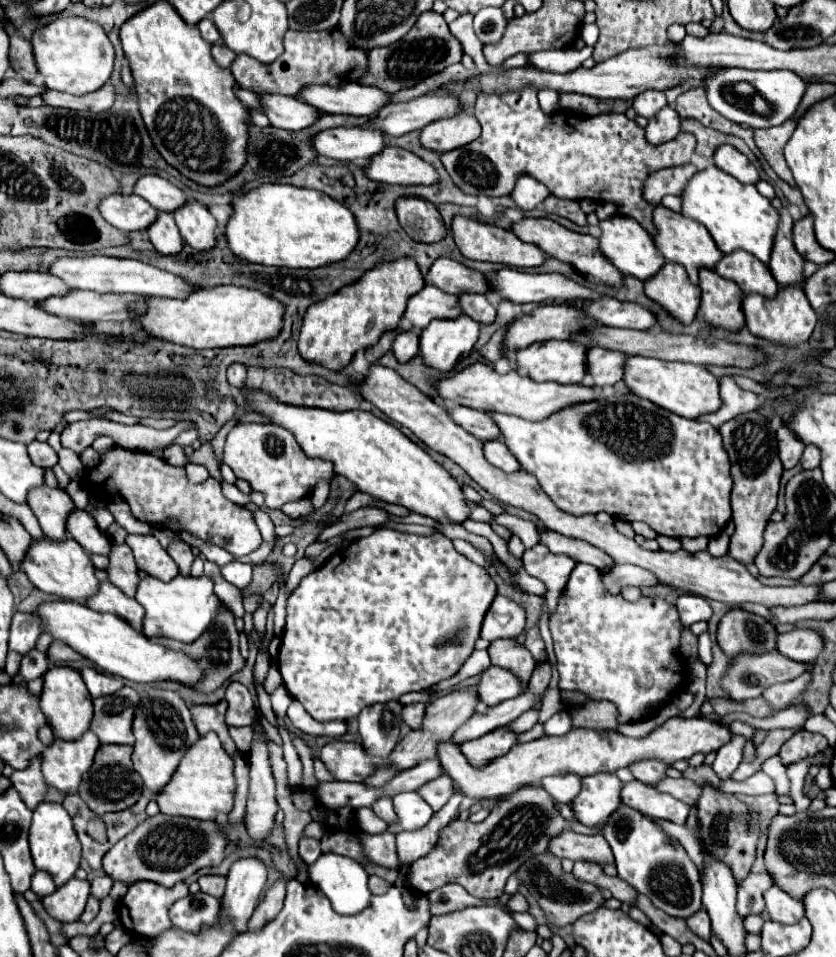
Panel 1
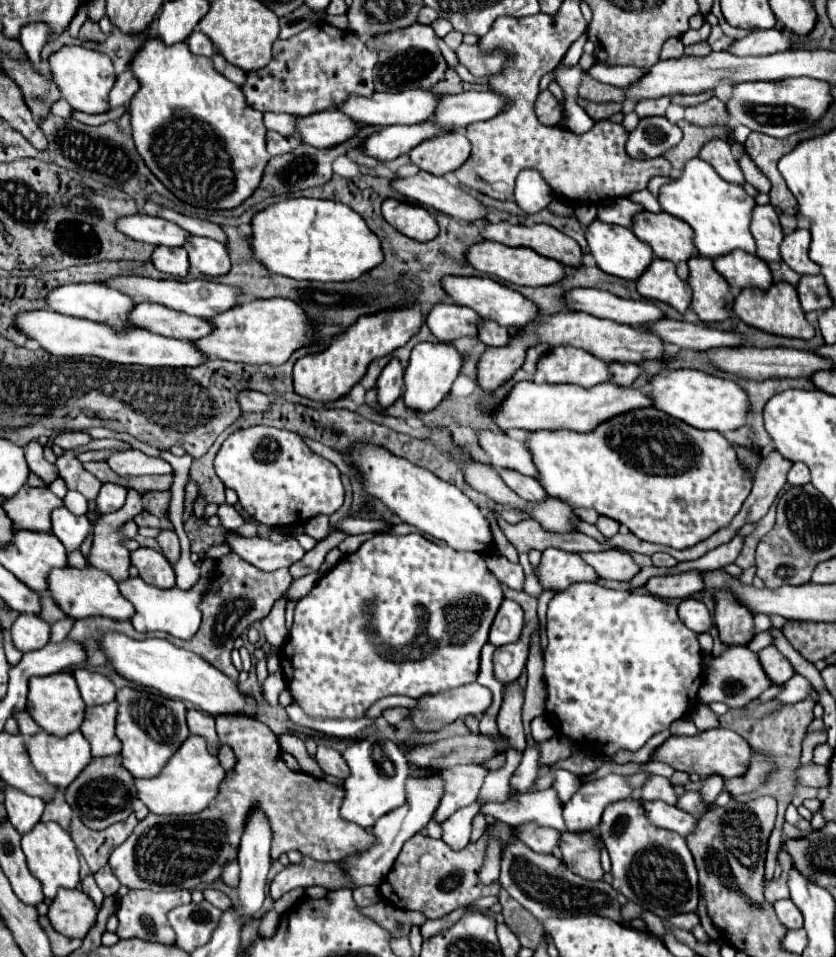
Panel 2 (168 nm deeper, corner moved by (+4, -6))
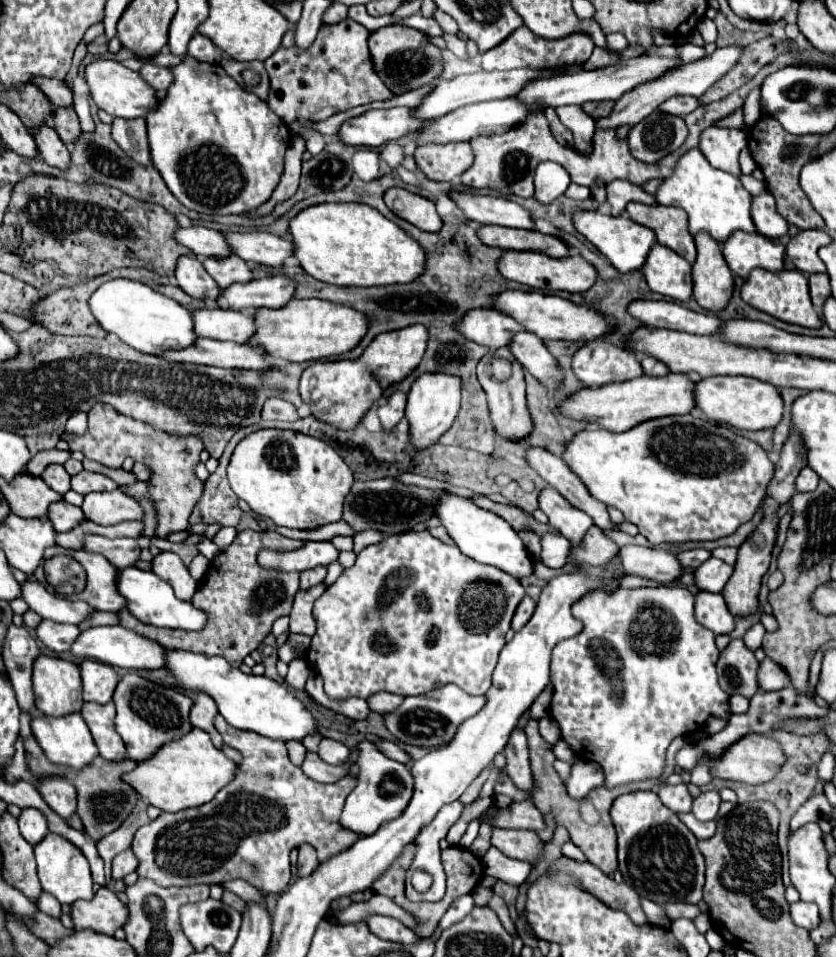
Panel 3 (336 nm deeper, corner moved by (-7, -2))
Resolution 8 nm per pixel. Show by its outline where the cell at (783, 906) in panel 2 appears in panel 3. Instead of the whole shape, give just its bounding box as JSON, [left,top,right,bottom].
[790,902,820,930]

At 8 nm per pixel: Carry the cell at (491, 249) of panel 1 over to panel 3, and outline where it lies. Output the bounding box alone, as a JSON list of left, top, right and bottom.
[498,252,598,294]

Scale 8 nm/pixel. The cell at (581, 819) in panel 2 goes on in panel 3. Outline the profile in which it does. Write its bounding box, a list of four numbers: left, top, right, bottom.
[550,586,732,788]

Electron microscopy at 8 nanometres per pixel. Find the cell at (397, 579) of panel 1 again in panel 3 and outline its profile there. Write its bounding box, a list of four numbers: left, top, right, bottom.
[306,530,526,700]

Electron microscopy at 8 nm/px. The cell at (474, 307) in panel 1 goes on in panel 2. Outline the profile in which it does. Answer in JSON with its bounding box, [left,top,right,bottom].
[477,320,509,346]

